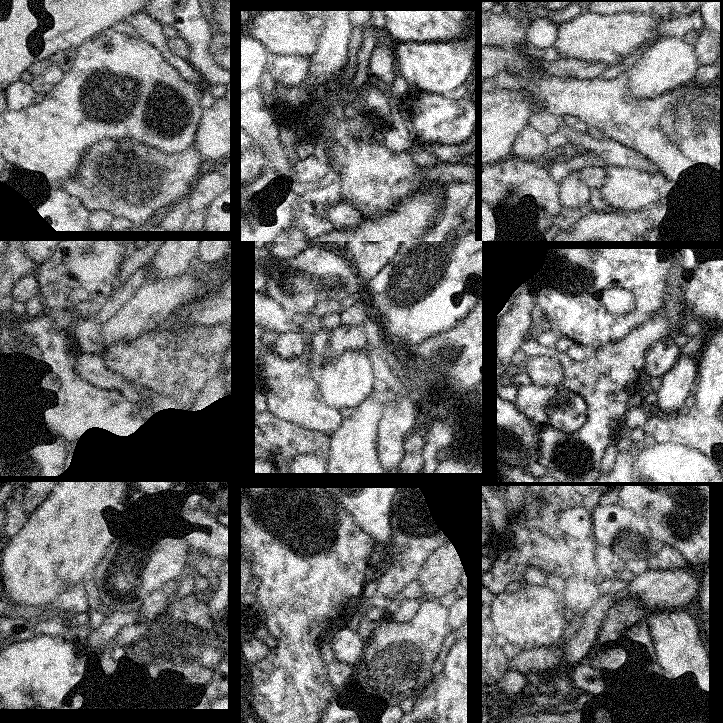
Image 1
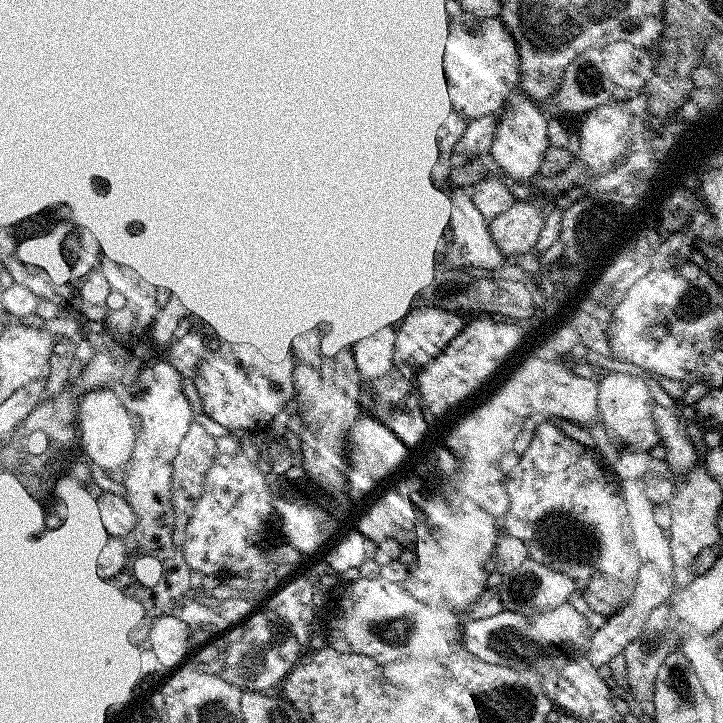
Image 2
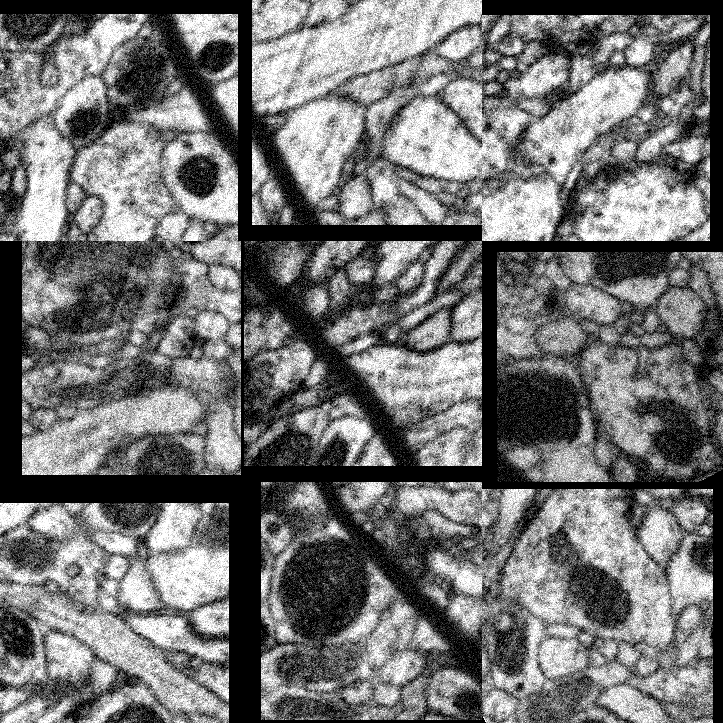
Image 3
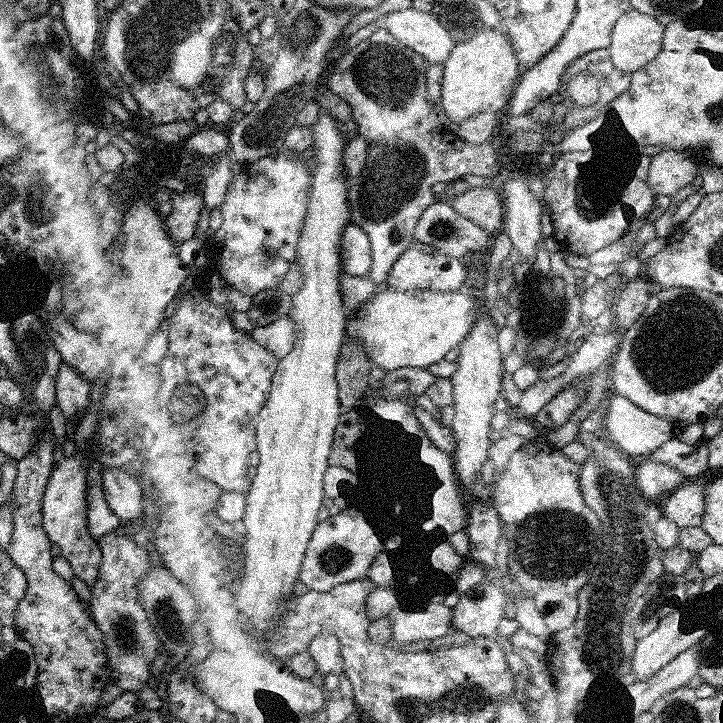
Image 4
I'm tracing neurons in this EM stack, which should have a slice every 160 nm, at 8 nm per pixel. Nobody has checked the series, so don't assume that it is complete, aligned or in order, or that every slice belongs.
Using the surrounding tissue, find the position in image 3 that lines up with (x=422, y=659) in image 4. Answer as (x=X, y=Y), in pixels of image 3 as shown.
(x=617, y=534)

